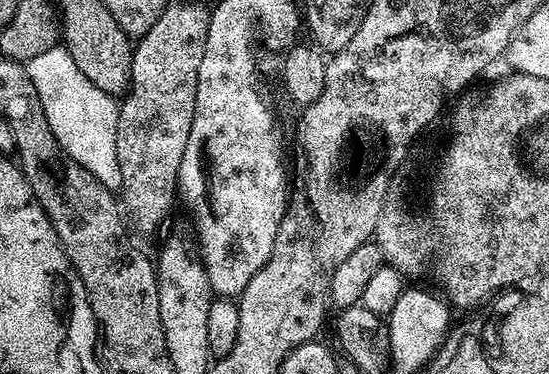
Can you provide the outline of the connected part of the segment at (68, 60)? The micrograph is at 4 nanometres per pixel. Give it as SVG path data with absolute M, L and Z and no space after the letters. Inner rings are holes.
M55 45L46 51L34 55L24 63L28 77L32 77L32 85L36 85L36 93L40 97L40 105L44 105L44 117L48 117L48 125L52 125L52 133L56 133L56 141L100 185L117 192L122 186L120 181L120 161L116 161L116 121L119 104L115 96L104 93L104 89L96 89L80 69L76 69L76 61L67 53L65 46Z

